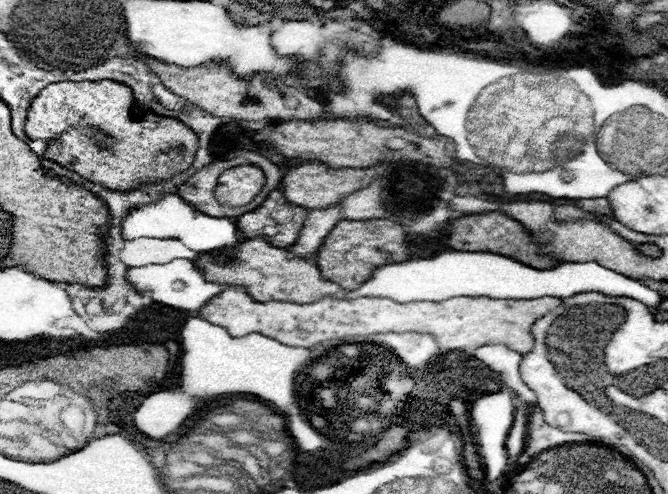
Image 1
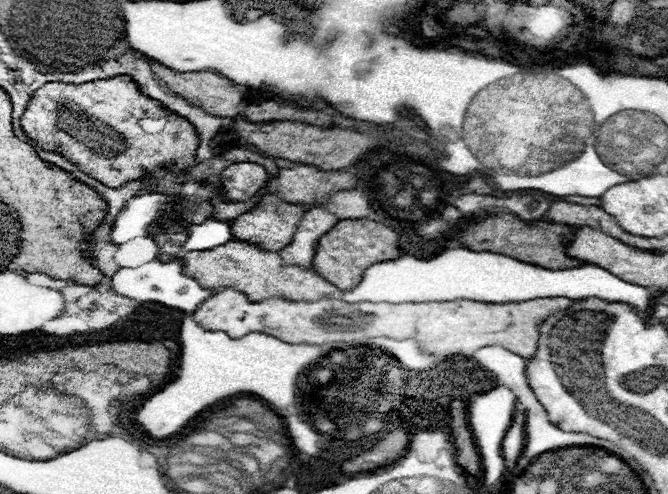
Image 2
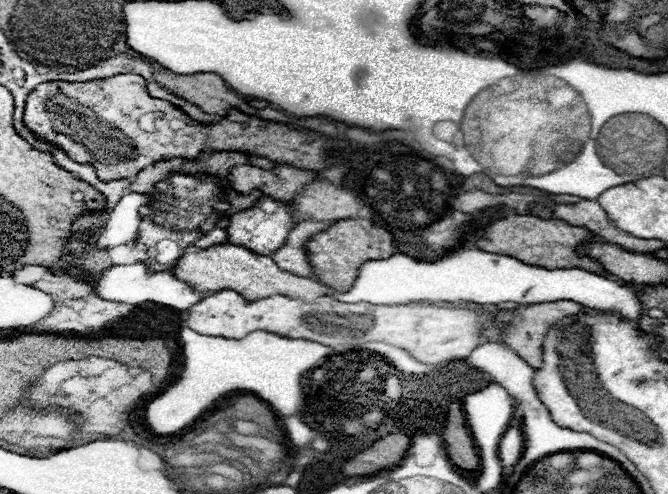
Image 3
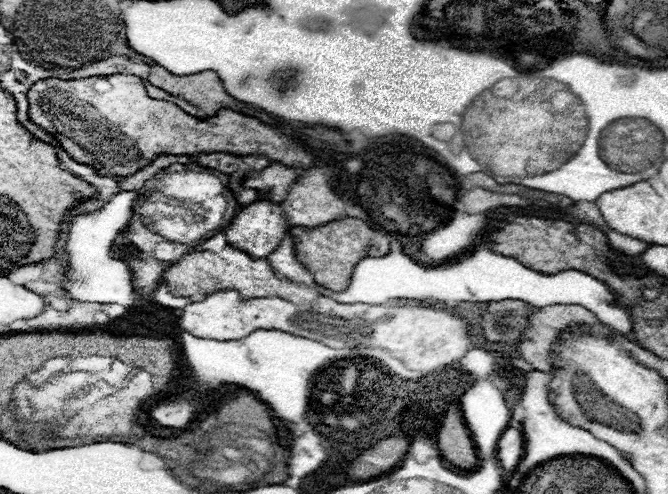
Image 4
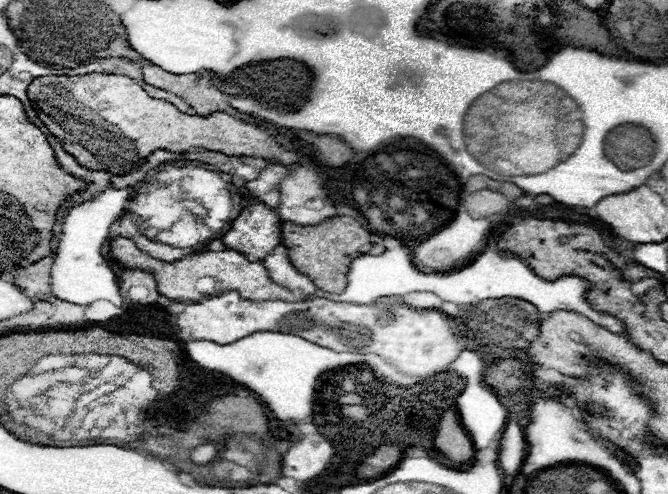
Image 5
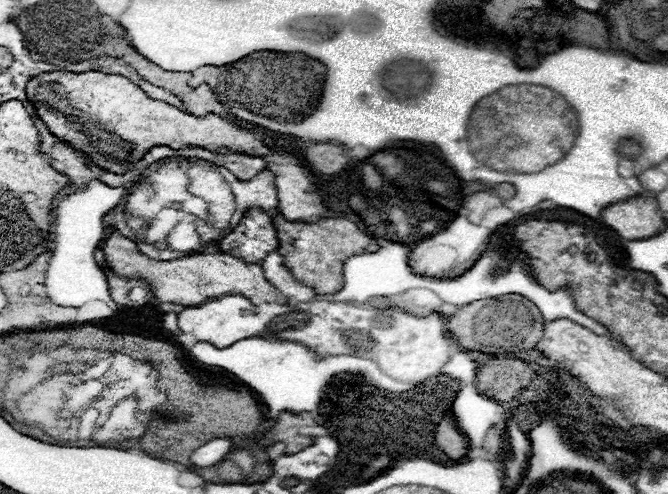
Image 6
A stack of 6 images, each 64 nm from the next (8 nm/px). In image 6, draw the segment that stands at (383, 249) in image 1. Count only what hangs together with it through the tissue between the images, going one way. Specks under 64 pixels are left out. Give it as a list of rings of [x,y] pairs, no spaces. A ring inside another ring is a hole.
[[[278,212],[272,216],[272,222],[278,232],[278,252],[284,258],[284,266],[298,282],[314,288],[318,294],[336,294],[344,286],[342,266],[348,256],[356,256],[362,252],[378,250],[378,242],[360,232],[356,224],[344,218],[322,218],[316,222],[288,222]]]

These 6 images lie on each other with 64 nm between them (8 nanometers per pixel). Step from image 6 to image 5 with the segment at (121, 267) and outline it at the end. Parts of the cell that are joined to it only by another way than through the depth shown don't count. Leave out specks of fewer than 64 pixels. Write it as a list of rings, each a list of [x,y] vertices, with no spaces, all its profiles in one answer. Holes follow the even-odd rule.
[[[114,238],[110,242],[110,258],[124,270],[138,268],[138,270],[150,272],[156,278],[158,292],[176,302],[202,302],[202,298],[208,298],[210,294],[222,294],[222,290],[238,290],[242,298],[250,298],[252,302],[260,302],[262,298],[282,298],[284,302],[304,300],[300,292],[288,292],[286,288],[274,284],[268,278],[268,272],[262,266],[262,262],[248,262],[246,256],[234,250],[198,252],[198,254],[184,256],[182,260],[176,260],[176,262],[162,262],[140,252],[132,240]]]

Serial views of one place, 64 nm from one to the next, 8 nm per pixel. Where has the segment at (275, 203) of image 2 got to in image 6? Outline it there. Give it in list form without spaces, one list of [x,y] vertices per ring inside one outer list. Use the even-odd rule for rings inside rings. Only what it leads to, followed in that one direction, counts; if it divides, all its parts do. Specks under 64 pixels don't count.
[[[254,208],[244,214],[240,224],[218,242],[220,252],[242,258],[248,264],[260,264],[278,248],[278,234],[270,214]]]

